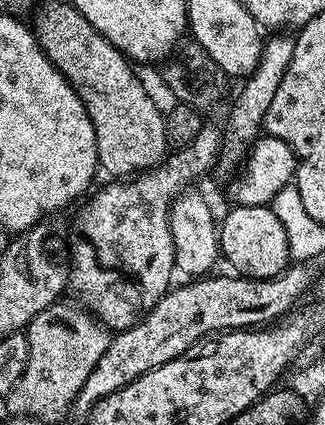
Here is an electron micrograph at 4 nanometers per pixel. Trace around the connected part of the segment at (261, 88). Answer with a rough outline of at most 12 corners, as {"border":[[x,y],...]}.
{"border":[[275,33],[222,124],[218,170],[234,172],[263,131],[263,114],[293,61]]}

